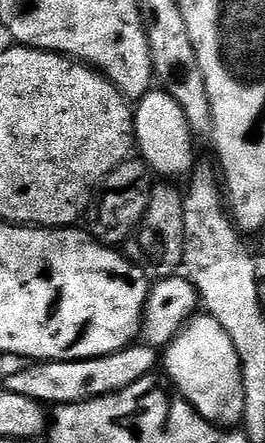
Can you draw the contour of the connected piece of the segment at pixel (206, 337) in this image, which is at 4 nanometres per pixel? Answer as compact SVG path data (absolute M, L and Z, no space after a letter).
M207 314L192 317L175 340L167 346L164 352L164 370L174 386L175 393L194 392L194 400L200 406L196 413L201 417L210 414L238 415L240 402L234 396L243 390L240 358L226 334L226 330Z

